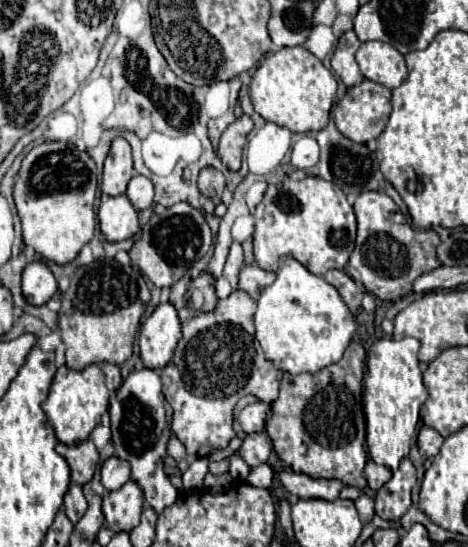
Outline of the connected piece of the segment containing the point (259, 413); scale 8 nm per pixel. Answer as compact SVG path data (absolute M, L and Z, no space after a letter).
M254 402L250 406L246 406L240 414L238 414L238 422L242 426L242 430L246 434L252 432L262 432L264 430L264 422L266 422L266 412L268 412L270 404L266 402Z

